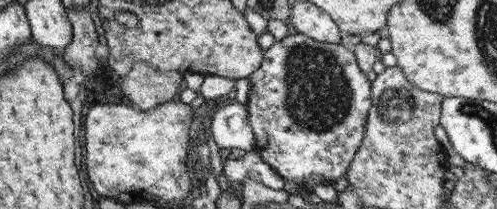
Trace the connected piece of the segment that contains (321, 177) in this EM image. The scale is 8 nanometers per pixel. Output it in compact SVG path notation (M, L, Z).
M290 35L284 41L274 43L266 53L264 53L264 63L260 65L260 69L256 73L252 73L252 77L248 77L250 81L250 93L248 93L248 101L246 101L246 111L248 111L248 123L252 127L252 135L254 135L254 153L272 167L272 171L276 171L282 179L292 181L294 185L298 185L300 189L306 189L312 193L312 187L322 183L322 185L332 185L338 177L344 177L344 173L348 171L350 163L356 159L356 153L360 151L360 145L364 141L364 125L366 125L366 117L370 111L370 83L366 81L364 71L360 71L360 65L356 63L356 55L350 51L350 47L346 47L344 43L334 45L334 43L318 43L312 41L306 35Z

